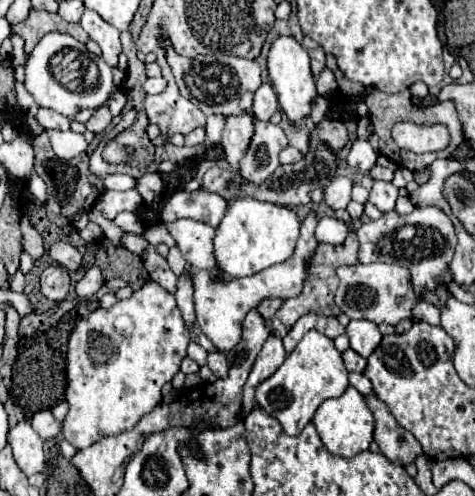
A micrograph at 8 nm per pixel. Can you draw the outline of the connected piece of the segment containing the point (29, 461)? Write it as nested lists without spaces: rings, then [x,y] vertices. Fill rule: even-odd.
[[[27,421],[17,423],[9,431],[9,445],[13,447],[13,457],[15,457],[17,465],[19,465],[19,469],[27,477],[45,471],[43,441]]]

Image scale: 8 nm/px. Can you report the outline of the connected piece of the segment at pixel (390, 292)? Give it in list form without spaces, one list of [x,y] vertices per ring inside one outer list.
[[[357,263],[357,265],[347,265],[347,267],[339,267],[337,275],[341,279],[337,295],[335,295],[335,303],[337,307],[349,315],[351,319],[371,319],[377,325],[381,323],[391,323],[397,325],[401,319],[409,317],[411,319],[411,309],[419,299],[425,299],[429,303],[435,305],[443,305],[447,301],[449,289],[447,287],[439,287],[437,291],[431,293],[415,293],[411,287],[411,277],[409,271],[405,271],[405,267],[399,265],[387,265],[387,263]]]

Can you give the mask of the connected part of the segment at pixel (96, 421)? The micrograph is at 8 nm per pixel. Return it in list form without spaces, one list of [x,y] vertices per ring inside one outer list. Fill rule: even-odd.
[[[155,281],[143,285],[129,299],[117,301],[111,309],[99,307],[91,311],[77,323],[77,327],[69,335],[65,365],[65,399],[69,403],[69,413],[61,427],[63,437],[77,449],[85,449],[103,439],[103,435],[119,435],[121,431],[129,431],[129,427],[135,427],[143,415],[147,415],[155,405],[161,403],[161,389],[177,375],[181,361],[187,355],[187,345],[189,329],[181,319],[175,295],[165,291]]]

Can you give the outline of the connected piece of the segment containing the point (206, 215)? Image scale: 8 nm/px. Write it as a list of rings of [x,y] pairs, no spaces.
[[[203,189],[179,191],[167,201],[159,219],[163,223],[171,223],[189,217],[195,221],[203,221],[211,227],[217,227],[225,215],[225,209],[227,209],[227,201],[217,193],[209,193]]]

